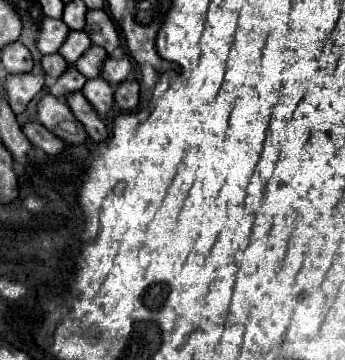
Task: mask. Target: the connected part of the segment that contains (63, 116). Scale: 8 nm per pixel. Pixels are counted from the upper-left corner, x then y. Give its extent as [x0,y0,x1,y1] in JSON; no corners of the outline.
[37,94,87,144]

